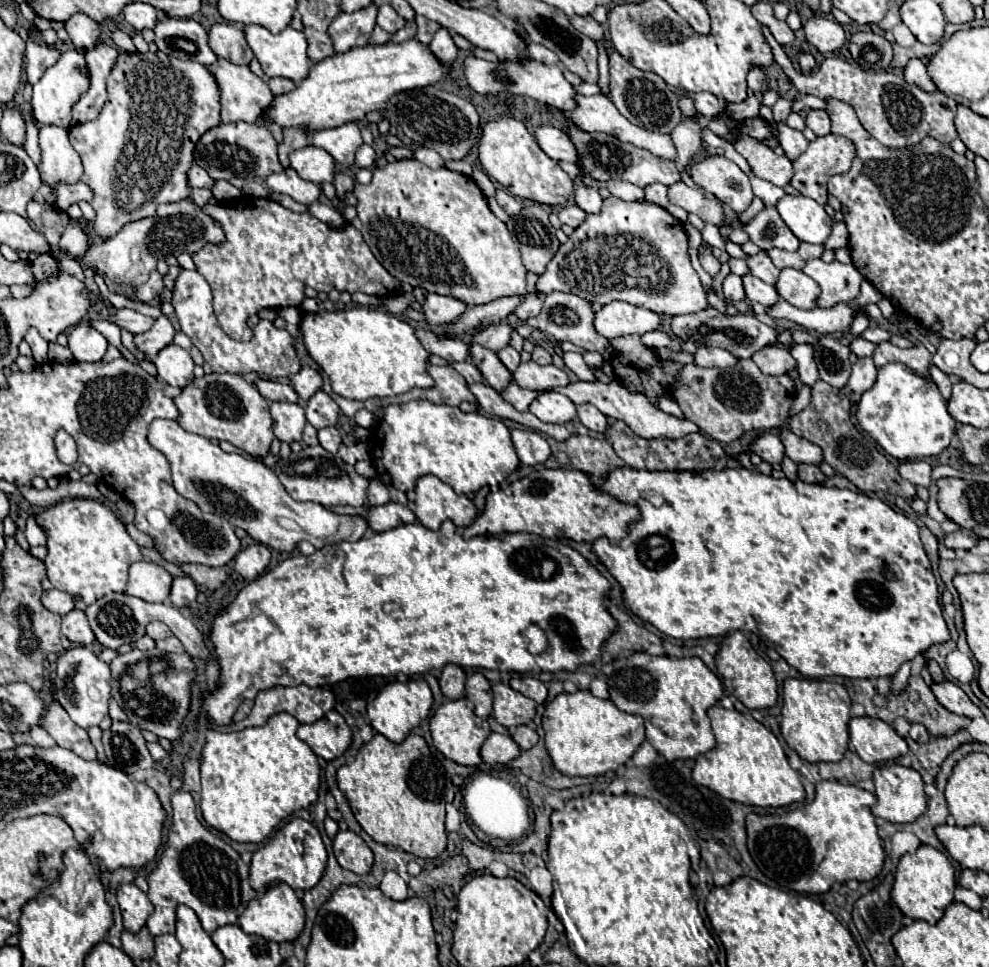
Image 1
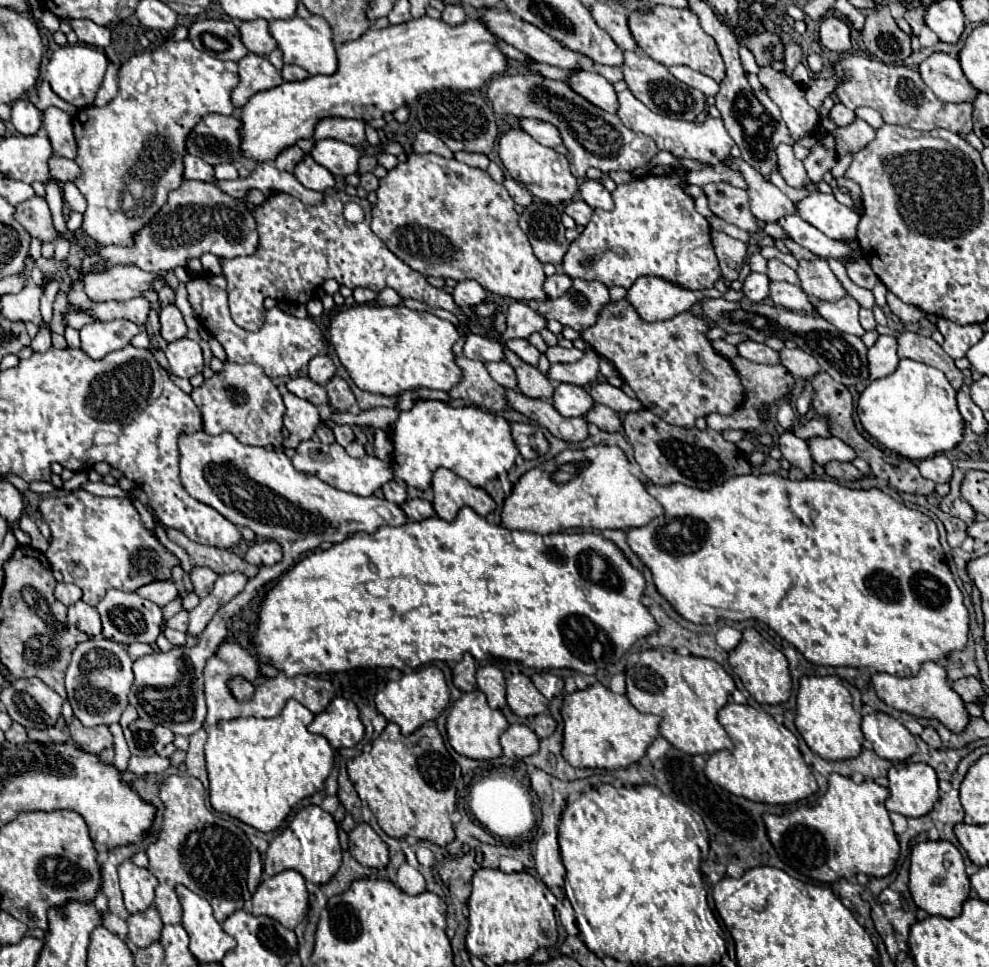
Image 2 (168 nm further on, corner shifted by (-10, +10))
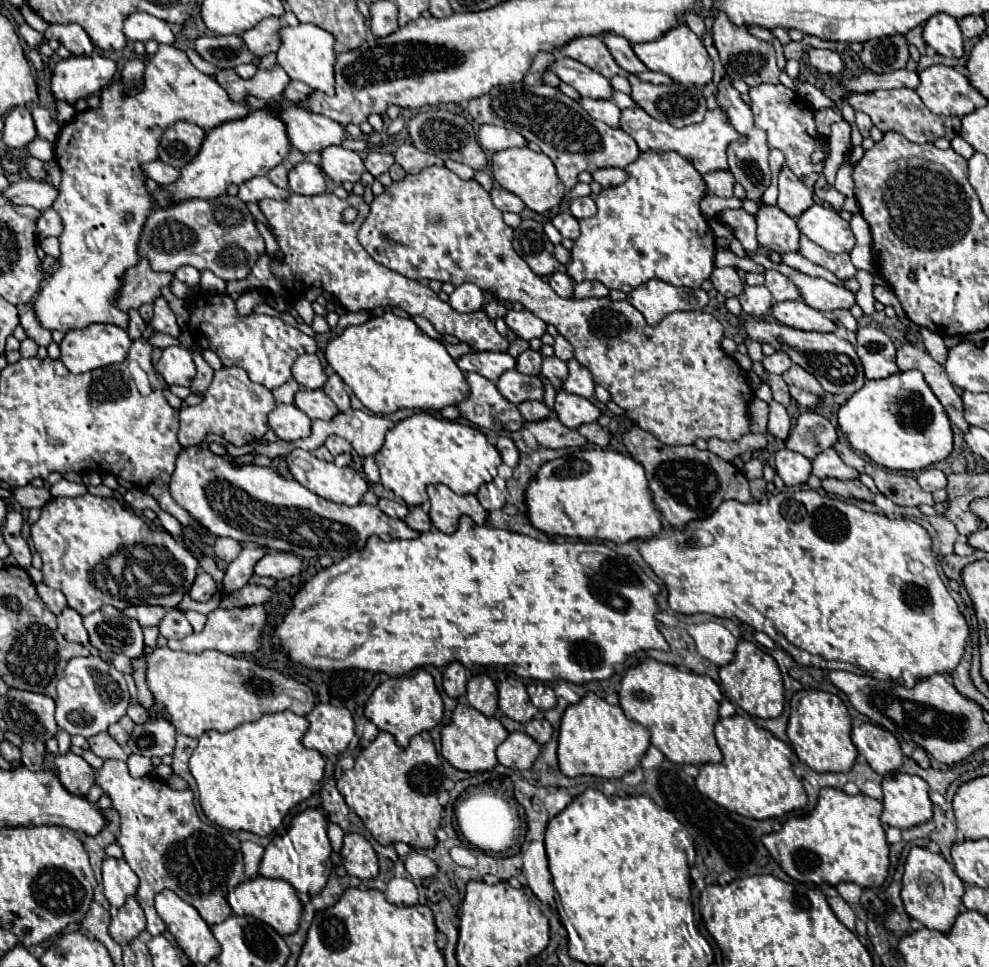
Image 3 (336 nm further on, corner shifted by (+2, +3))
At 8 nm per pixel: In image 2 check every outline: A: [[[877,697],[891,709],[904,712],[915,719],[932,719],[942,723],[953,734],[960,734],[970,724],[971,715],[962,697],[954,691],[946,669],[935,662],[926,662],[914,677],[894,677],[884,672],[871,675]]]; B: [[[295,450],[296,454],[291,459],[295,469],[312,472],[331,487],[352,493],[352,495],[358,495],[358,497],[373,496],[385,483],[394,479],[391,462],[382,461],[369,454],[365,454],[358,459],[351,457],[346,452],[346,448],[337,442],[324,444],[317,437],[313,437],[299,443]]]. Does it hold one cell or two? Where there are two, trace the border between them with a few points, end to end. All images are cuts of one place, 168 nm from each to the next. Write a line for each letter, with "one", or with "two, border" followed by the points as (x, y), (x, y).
A: one
B: one

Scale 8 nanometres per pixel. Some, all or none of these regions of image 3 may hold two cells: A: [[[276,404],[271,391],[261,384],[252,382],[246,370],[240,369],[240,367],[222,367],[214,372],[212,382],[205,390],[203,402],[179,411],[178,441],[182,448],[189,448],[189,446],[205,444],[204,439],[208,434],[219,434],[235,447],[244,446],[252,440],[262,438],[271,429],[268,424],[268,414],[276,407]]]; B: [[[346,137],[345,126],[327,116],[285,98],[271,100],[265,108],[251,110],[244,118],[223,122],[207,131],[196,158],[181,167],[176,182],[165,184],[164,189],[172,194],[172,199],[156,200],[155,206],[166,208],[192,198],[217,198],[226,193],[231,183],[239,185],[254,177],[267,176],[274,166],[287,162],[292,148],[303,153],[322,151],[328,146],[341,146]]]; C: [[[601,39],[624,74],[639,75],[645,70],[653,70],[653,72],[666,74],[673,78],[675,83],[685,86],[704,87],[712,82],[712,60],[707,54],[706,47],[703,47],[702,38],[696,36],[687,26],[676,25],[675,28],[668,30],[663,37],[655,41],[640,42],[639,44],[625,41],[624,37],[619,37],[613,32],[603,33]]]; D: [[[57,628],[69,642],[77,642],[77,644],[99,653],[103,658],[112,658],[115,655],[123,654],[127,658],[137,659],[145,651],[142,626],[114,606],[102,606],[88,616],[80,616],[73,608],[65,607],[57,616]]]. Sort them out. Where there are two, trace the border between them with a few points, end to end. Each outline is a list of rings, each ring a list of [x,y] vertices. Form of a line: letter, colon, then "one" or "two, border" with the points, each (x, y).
A: one
B: two, border (281, 98), (278, 115), (285, 126), (285, 132), (292, 147)
C: two, border (633, 44), (631, 49), (649, 69)
D: two, border (83, 616), (82, 622), (87, 631), (89, 644), (92, 649)

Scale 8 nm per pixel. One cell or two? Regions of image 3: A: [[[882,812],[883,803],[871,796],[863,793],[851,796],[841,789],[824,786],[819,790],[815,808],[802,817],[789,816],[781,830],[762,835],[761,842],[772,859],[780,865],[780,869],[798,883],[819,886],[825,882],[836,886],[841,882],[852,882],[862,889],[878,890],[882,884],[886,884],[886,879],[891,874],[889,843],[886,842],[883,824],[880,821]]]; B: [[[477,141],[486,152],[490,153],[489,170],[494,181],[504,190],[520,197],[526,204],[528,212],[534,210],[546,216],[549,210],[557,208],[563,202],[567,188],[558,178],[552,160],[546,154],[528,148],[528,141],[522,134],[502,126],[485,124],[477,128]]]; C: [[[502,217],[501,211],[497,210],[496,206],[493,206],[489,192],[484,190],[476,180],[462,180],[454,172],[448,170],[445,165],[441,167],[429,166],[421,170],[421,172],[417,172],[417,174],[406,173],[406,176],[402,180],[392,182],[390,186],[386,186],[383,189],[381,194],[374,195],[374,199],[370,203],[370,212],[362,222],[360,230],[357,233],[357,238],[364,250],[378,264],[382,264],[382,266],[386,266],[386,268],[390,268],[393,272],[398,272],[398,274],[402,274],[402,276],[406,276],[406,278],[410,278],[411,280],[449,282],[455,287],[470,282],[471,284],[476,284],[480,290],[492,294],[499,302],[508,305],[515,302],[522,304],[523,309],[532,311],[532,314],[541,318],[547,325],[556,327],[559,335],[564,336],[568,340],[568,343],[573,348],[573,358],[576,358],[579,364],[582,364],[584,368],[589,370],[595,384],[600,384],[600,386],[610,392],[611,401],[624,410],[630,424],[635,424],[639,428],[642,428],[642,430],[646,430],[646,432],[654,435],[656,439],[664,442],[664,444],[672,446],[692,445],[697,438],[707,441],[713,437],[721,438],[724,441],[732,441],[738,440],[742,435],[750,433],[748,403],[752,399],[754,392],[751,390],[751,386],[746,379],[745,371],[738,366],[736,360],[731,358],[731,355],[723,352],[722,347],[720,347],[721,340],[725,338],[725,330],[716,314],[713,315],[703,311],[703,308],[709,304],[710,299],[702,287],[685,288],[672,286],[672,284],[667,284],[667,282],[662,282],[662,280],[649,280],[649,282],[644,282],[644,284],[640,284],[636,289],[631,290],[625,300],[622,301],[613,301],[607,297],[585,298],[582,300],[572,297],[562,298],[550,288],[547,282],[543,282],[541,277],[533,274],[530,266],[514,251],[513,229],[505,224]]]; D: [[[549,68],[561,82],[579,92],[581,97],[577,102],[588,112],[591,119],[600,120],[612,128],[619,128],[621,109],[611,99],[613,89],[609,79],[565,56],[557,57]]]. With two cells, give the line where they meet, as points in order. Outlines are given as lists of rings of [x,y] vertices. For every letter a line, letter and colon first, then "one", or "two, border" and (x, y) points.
A: one
B: two, border (527, 147), (512, 146), (493, 151), (490, 154)
C: two, border (625, 300), (651, 325), (655, 325), (667, 313), (672, 311), (702, 311)
D: two, border (581, 96), (596, 97), (610, 99)

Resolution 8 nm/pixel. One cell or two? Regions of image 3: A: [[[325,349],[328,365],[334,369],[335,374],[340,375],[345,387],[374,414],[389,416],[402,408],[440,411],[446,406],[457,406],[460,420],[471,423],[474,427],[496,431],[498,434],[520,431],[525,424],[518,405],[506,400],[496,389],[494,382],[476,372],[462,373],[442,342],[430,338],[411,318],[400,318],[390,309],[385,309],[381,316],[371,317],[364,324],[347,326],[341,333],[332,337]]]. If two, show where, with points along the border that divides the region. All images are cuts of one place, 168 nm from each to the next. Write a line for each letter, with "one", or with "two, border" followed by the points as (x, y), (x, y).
A: two, border (464, 373), (463, 376), (468, 386), (468, 393), (456, 405)

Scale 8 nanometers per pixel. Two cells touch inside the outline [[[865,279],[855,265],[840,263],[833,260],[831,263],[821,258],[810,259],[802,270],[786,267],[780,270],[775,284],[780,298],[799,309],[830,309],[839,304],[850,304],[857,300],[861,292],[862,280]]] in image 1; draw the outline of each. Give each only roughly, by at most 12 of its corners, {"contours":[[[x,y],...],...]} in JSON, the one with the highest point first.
{"contours":[[[810,259],[802,271],[820,287],[815,301],[830,309],[857,300],[855,265]],[[781,269],[778,296],[799,309],[817,307],[820,287],[802,270]]]}

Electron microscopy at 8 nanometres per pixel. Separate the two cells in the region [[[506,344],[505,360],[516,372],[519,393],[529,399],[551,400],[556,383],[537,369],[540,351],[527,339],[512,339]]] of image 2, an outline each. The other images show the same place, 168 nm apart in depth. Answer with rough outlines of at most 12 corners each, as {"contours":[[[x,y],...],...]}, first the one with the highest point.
{"contours":[[[527,339],[505,342],[521,362],[537,367],[540,351]],[[507,348],[505,360],[516,372],[519,393],[551,400],[556,386],[537,367]]]}

